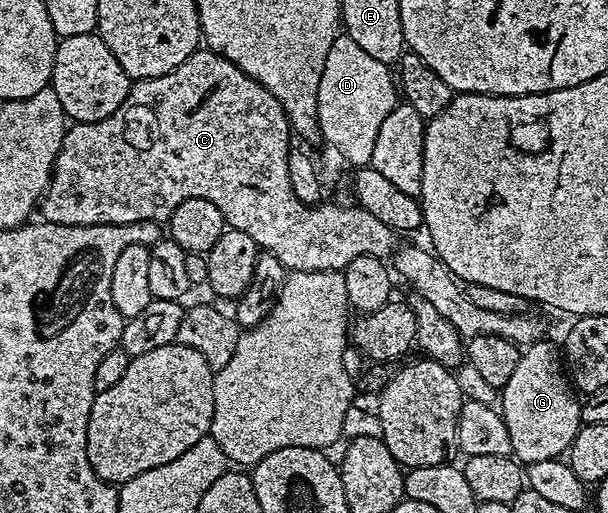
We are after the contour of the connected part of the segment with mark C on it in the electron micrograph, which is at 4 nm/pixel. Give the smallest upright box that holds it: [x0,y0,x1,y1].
[38,51,394,273]

